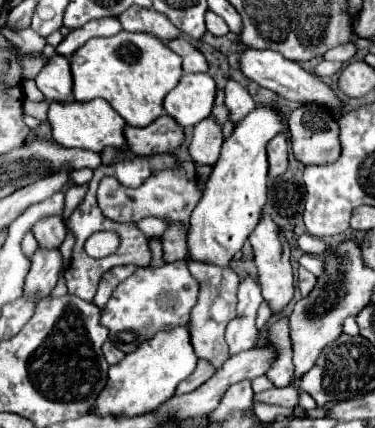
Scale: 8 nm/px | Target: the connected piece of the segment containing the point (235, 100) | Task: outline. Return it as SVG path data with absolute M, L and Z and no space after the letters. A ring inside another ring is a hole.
M228 80L226 84L226 106L230 110L230 120L236 124L240 122L256 104L252 100L252 96L248 94L248 90L244 86L240 86L240 82L236 80Z

